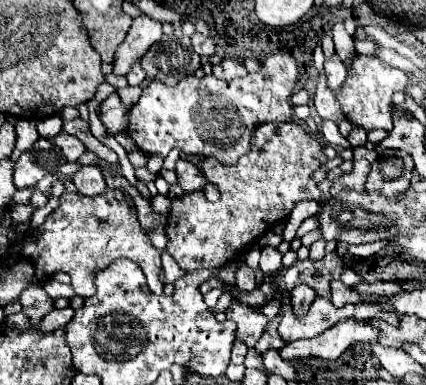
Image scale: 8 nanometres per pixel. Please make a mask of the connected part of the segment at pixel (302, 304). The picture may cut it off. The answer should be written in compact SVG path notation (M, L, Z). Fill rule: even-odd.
M299 283L299 285L291 291L291 297L293 297L295 311L297 311L299 319L301 319L303 313L305 313L305 307L313 301L313 289L311 289L307 283Z

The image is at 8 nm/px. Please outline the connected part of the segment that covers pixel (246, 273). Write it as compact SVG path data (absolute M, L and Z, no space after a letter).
M239 265L237 269L237 287L241 291L253 291L255 289L255 273L249 265Z

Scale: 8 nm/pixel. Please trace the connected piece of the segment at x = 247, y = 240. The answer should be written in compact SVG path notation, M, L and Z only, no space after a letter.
M289 121L259 125L253 133L251 151L235 165L223 165L217 159L205 159L199 165L207 181L215 183L221 191L221 199L217 203L205 201L203 191L185 193L181 199L171 201L173 205L167 215L165 229L169 239L167 251L185 271L221 267L225 261L247 251L253 239L269 231L267 227L287 217L297 201L319 199L321 193L309 175L325 161L327 157L321 153L321 141L307 133L299 123Z

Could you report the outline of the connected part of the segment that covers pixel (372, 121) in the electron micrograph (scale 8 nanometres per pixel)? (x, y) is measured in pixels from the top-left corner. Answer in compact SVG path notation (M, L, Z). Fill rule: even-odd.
M357 55L353 59L353 67L347 75L347 81L343 89L337 93L337 99L341 103L343 113L347 119L351 119L355 125L363 127L367 133L373 129L393 129L391 123L391 95L395 91L405 91L407 87L407 75L401 69L395 69L387 63L383 63L377 57Z

